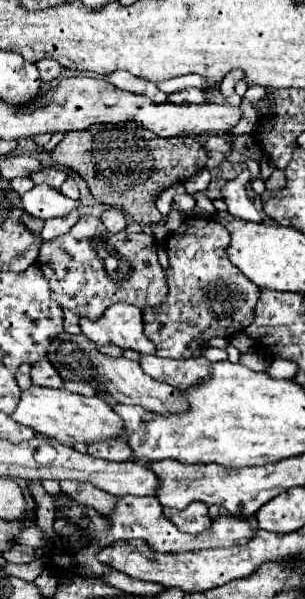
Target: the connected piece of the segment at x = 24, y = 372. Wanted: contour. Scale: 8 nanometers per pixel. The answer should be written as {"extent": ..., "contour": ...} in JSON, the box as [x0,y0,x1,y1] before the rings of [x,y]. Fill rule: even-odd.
{"extent":[16,365,32,391],"contour":[[[20,365],[18,367],[18,373],[16,373],[16,383],[18,387],[24,391],[24,387],[30,387],[32,381],[30,381],[30,365]]]}

